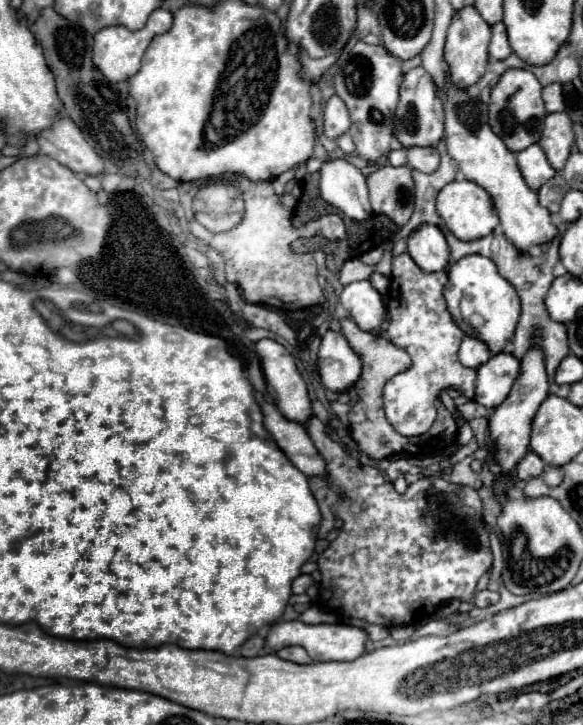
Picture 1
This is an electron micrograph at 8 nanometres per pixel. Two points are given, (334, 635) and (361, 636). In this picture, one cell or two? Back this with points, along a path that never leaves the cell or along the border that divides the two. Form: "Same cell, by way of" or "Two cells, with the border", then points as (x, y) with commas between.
Same cell, by way of (348, 635)

